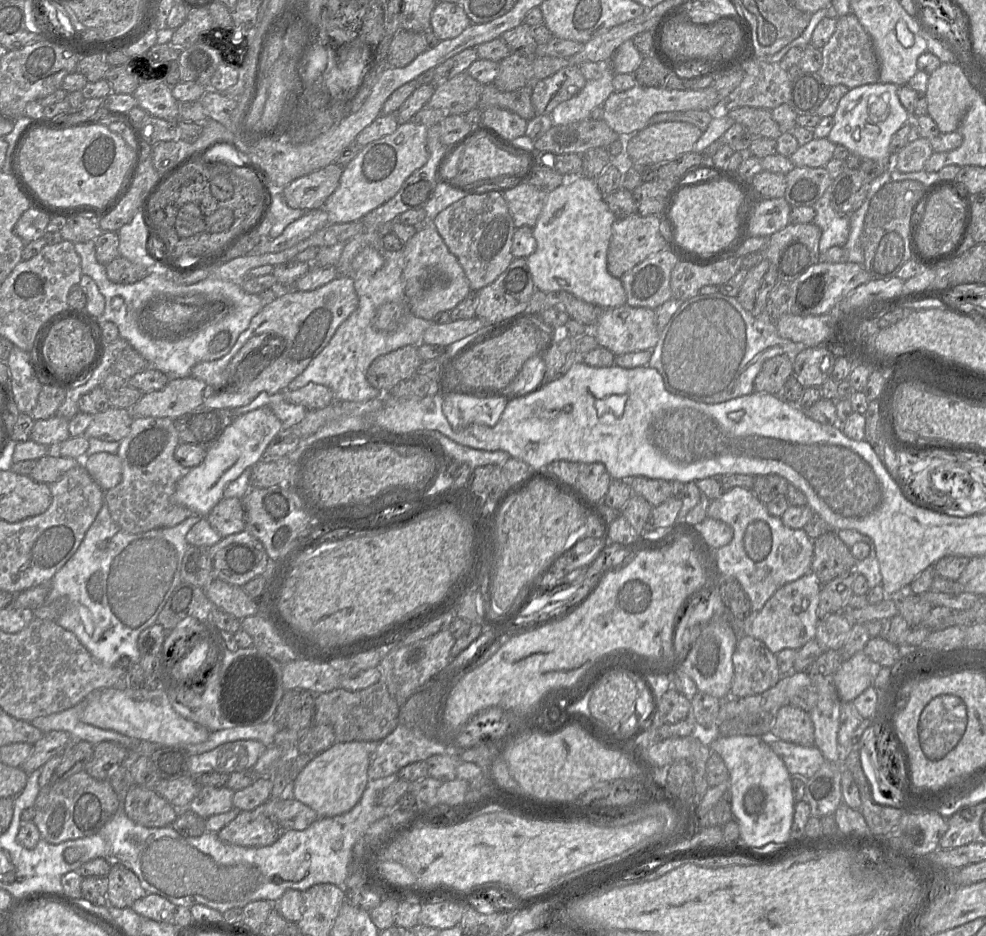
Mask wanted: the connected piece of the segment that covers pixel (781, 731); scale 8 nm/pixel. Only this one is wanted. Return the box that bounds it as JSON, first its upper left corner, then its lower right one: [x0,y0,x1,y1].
[769,705,814,747]

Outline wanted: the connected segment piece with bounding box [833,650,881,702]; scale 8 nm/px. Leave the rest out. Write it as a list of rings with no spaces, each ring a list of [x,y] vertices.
[[[863,650],[845,659],[833,675],[834,686],[840,701],[852,702],[872,686],[875,671],[878,668],[881,666],[872,662]]]

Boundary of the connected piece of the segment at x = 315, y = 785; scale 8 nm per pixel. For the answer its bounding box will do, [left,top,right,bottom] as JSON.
[292,742,373,817]

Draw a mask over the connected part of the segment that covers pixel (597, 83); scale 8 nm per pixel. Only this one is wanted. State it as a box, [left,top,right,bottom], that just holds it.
[550,61,614,125]

